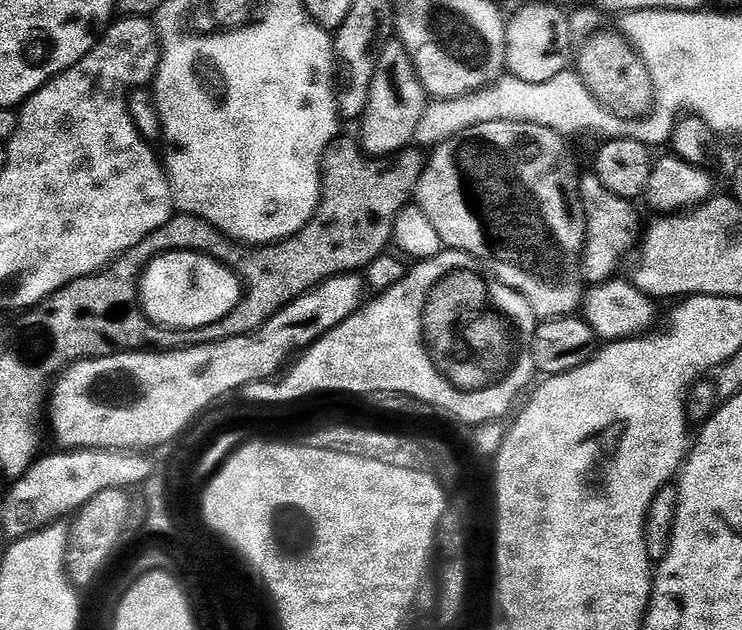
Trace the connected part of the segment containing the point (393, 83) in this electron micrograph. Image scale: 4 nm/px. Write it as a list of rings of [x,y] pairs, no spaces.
[[[399,38],[389,40],[378,58],[378,66],[374,70],[374,82],[370,86],[370,98],[364,111],[364,115],[358,121],[360,127],[360,140],[358,144],[367,155],[373,158],[391,158],[398,152],[404,151],[414,141],[415,130],[426,111],[430,97],[425,92],[418,74],[414,70],[414,62],[406,50],[406,46]]]

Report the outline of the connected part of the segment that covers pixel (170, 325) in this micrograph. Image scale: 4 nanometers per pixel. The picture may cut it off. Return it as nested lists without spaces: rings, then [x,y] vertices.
[[[178,251],[153,259],[141,280],[141,307],[146,317],[162,328],[187,330],[216,324],[232,313],[244,297],[244,286],[224,286],[232,269],[224,276],[216,274],[218,280],[210,280],[211,258],[201,252]]]

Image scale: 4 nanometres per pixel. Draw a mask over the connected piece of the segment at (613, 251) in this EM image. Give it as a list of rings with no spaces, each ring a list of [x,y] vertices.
[[[594,174],[581,175],[580,203],[584,219],[588,222],[588,241],[584,244],[584,278],[592,286],[607,284],[619,273],[616,271],[624,255],[632,251],[635,253],[641,243],[640,212],[633,201],[610,194],[610,190],[606,190]]]

